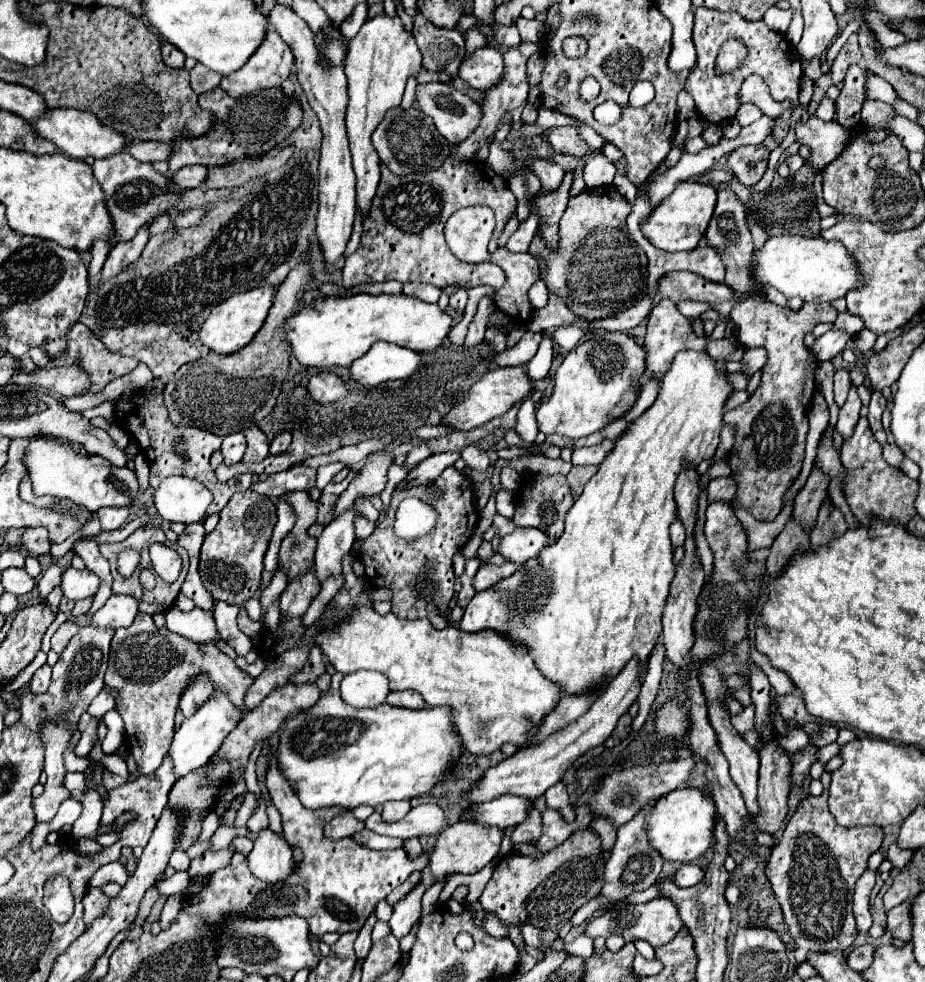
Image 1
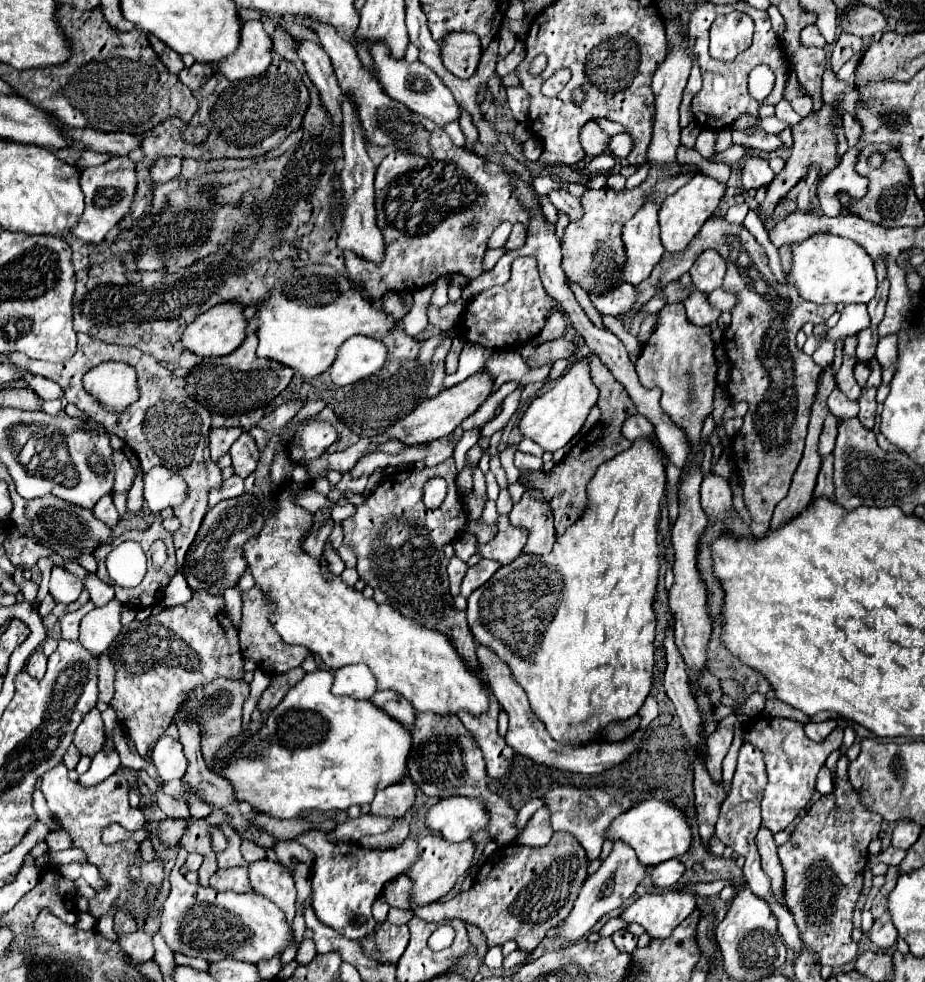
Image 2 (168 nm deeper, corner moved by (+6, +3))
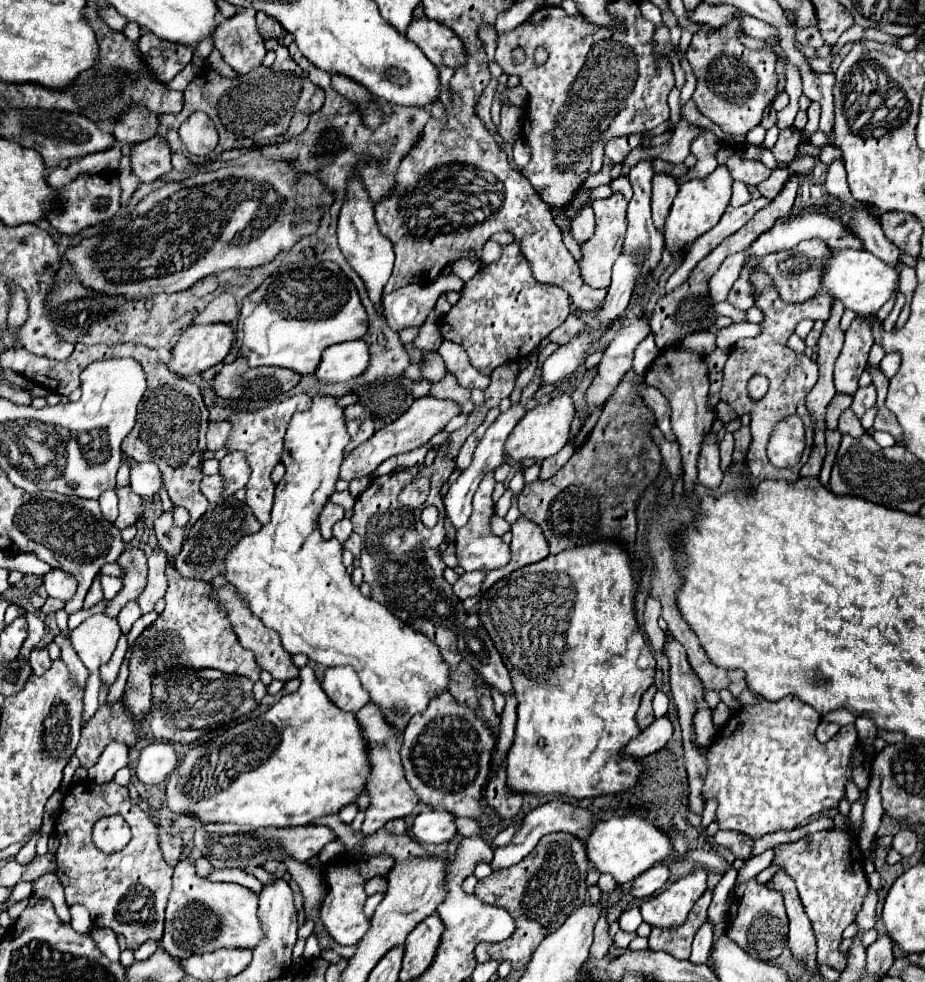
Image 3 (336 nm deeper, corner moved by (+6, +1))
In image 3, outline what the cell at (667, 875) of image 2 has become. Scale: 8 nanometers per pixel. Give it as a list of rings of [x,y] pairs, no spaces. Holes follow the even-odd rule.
[[[657,864],[657,866],[649,868],[647,872],[643,872],[637,880],[633,880],[629,894],[631,894],[635,900],[647,898],[647,896],[655,894],[657,890],[661,890],[663,884],[667,882],[667,878],[669,878],[669,868],[663,866],[663,864]]]

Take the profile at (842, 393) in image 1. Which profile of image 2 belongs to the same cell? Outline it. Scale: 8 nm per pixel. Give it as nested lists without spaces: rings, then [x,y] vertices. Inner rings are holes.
[[[833,390],[833,392],[829,394],[827,404],[829,404],[831,414],[837,416],[837,418],[843,418],[843,420],[845,420],[845,418],[853,418],[853,416],[857,416],[857,412],[859,412],[857,402],[847,400],[845,394],[841,394],[841,390]]]

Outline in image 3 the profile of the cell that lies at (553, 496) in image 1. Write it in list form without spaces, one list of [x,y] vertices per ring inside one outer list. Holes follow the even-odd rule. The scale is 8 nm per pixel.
[[[519,518],[513,528],[513,540],[511,540],[511,562],[505,568],[499,570],[491,570],[487,572],[485,580],[483,580],[483,592],[487,592],[497,580],[509,576],[513,570],[519,570],[527,564],[539,562],[549,554],[549,544],[541,532],[541,528],[537,528],[537,524],[531,524],[527,518]]]

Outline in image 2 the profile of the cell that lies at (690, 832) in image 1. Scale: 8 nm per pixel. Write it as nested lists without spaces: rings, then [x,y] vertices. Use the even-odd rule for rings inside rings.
[[[651,798],[651,800],[639,802],[637,806],[627,810],[625,814],[621,814],[617,818],[617,822],[613,822],[609,826],[607,838],[613,842],[617,838],[625,840],[631,848],[635,848],[641,864],[657,866],[665,860],[683,856],[691,846],[693,834],[691,834],[691,826],[689,826],[689,816],[685,816],[685,812],[681,812],[679,808],[675,808],[673,804],[669,804],[665,800]]]

